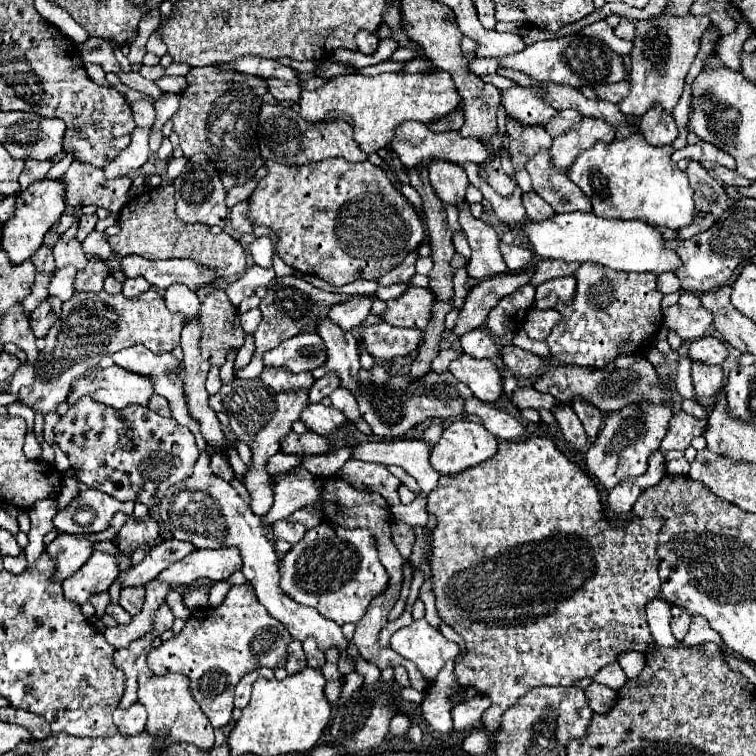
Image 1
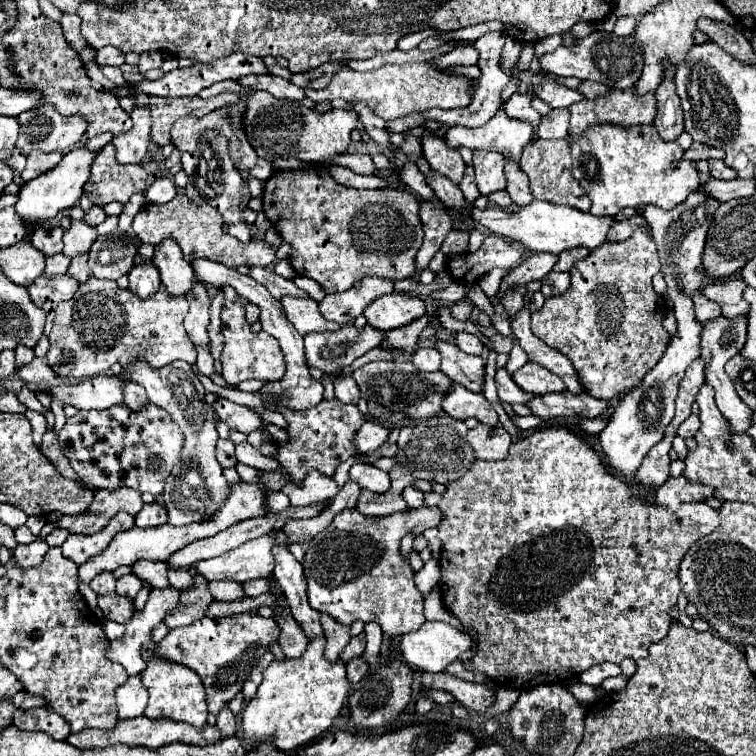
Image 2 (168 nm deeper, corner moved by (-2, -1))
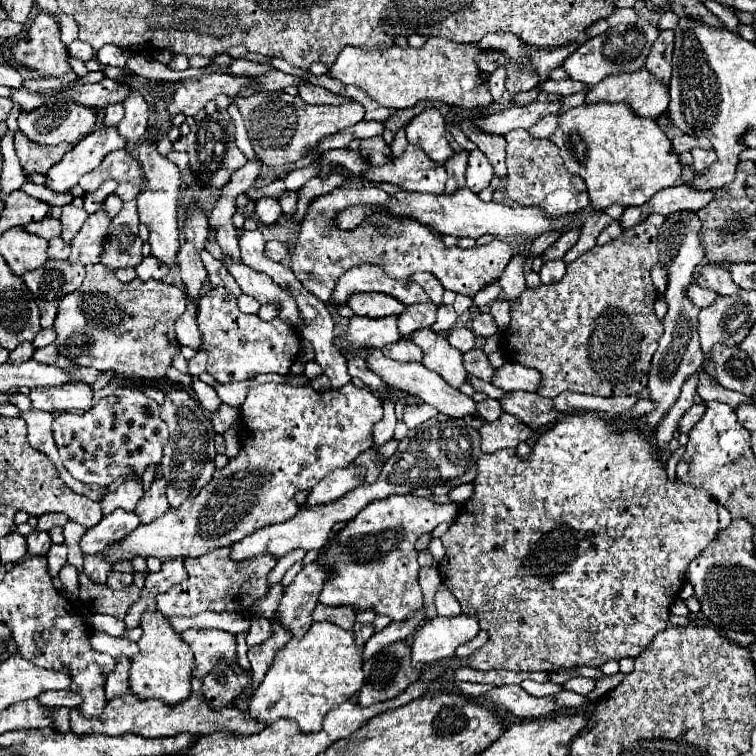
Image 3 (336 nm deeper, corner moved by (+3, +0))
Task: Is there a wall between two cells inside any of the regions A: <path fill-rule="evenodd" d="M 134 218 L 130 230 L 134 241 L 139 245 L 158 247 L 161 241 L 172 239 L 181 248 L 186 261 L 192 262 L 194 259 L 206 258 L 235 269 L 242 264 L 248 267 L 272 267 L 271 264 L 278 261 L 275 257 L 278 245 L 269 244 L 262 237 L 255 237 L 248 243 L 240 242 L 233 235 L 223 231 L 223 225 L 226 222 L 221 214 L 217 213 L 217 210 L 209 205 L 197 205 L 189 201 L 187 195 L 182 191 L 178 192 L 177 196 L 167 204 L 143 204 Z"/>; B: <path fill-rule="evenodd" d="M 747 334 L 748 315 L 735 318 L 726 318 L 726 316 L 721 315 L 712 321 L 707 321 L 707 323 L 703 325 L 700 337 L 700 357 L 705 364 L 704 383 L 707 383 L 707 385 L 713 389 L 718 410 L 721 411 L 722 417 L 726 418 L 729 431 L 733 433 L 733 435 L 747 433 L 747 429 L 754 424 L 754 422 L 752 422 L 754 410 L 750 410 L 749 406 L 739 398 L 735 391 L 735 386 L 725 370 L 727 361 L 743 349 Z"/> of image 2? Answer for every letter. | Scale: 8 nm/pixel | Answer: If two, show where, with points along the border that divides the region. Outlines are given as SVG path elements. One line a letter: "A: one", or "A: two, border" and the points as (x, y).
A: one
B: one

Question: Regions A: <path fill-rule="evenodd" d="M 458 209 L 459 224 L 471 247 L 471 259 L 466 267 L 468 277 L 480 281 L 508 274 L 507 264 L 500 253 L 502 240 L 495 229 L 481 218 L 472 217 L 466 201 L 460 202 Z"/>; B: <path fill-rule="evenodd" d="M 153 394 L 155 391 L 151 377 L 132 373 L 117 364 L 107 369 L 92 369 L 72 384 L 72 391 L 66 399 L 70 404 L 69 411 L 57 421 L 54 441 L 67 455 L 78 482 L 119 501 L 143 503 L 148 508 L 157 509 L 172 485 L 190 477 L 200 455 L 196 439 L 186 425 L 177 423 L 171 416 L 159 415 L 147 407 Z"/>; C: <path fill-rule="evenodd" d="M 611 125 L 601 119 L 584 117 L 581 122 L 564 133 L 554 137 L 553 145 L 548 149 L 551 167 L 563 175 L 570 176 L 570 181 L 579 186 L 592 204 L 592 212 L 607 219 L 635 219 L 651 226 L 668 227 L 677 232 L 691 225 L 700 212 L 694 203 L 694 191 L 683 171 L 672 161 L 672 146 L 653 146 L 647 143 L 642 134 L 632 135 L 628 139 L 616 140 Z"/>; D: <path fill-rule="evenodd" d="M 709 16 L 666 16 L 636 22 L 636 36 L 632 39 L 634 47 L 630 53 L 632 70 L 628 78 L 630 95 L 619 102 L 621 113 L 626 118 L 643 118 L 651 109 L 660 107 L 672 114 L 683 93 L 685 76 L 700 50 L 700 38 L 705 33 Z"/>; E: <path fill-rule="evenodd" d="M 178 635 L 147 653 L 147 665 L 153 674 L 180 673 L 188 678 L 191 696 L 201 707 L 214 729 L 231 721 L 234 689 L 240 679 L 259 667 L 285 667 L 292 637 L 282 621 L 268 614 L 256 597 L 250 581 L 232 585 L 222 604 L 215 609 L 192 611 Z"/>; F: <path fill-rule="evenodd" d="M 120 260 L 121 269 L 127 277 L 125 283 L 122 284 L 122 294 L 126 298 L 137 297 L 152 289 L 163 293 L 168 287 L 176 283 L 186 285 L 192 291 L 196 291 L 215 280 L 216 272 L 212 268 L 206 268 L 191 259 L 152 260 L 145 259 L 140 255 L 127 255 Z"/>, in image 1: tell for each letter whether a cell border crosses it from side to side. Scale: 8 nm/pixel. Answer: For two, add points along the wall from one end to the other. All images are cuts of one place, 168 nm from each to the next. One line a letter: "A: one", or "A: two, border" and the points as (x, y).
A: one
B: two, border (70, 404), (82, 395), (88, 395), (112, 408), (122, 408), (127, 404), (146, 406)
C: two, border (616, 140), (608, 144), (600, 141), (587, 148), (570, 165), (570, 175)
D: one
E: one
F: two, border (127, 278), (137, 275), (142, 276), (153, 288)

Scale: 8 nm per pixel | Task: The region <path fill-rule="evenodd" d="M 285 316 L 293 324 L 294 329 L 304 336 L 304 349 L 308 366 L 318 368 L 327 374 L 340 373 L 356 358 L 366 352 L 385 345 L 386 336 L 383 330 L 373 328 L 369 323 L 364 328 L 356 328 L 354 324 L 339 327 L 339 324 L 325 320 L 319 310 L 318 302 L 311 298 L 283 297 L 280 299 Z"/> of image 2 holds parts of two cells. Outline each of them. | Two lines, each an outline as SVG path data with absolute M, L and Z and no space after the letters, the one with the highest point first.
M283 297L280 303L289 322L303 336L323 331L333 332L340 328L336 322L325 320L319 310L318 302L309 297Z
M369 323L364 328L356 328L354 324L347 324L337 331L323 331L304 336L304 349L308 366L318 368L327 374L340 373L342 368L349 366L356 358L366 352L385 345L386 336L383 330L373 328Z

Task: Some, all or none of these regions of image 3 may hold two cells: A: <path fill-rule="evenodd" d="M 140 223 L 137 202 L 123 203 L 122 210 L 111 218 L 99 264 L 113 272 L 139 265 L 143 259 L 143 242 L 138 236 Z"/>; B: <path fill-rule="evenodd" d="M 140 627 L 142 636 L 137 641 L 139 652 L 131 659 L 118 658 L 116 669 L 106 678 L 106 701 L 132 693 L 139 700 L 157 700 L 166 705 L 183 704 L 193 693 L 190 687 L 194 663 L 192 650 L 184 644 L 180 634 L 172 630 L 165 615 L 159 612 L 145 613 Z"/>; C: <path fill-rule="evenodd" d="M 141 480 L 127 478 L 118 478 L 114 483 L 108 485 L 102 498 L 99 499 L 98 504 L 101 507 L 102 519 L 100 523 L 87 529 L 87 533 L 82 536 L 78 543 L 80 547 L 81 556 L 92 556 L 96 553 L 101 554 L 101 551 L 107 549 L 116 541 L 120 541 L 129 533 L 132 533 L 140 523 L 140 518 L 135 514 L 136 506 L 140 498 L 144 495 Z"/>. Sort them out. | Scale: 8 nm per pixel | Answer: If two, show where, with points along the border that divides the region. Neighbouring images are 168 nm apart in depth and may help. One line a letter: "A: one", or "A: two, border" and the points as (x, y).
A: one
B: two, border (130, 659), (128, 685), (131, 692)
C: two, border (134, 512), (118, 508), (102, 516)

